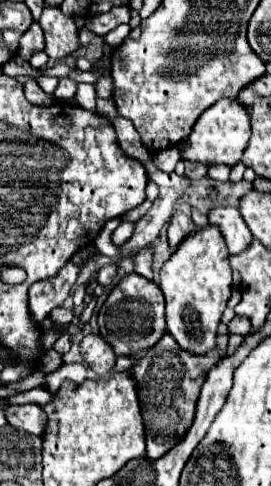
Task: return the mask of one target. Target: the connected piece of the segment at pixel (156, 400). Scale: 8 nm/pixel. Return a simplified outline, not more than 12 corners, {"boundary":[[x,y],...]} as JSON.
{"boundary":[[167,332],[131,368],[149,460],[189,430],[201,384],[225,356],[191,356]]}

